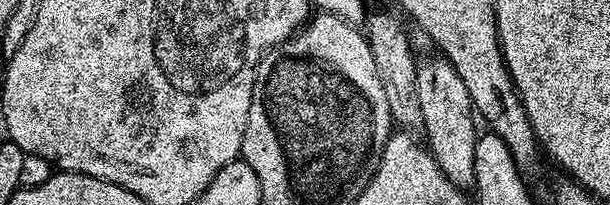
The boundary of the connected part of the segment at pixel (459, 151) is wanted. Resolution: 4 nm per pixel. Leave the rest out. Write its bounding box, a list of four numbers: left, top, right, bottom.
[417,57,479,188]

